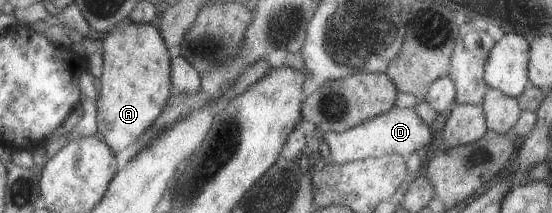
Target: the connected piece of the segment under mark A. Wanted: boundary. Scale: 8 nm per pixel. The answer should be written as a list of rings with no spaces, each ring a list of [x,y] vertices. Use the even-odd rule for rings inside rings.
[[[123,20],[124,28],[103,35],[101,90],[96,101],[99,136],[116,154],[131,146],[163,112],[172,96],[172,60],[156,25]]]

